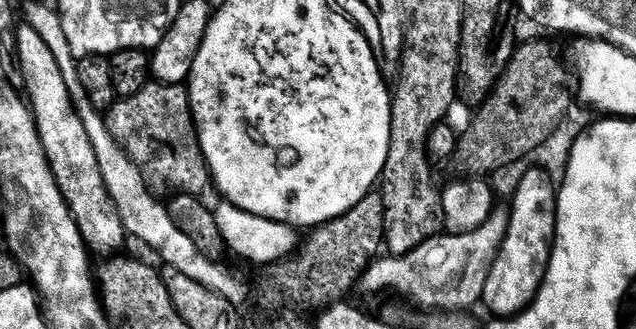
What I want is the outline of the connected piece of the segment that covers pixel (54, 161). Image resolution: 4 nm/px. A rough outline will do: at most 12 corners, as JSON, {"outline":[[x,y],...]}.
{"outline":[[18,31],[44,153],[95,256],[128,242],[58,59]]}

